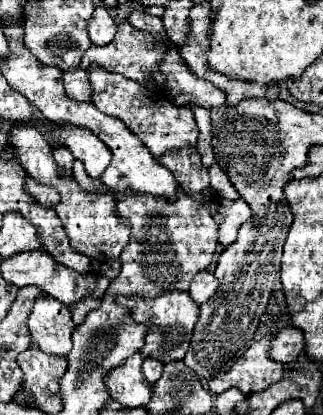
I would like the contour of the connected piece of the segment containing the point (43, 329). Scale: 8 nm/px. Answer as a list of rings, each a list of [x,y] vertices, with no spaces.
[[[40,295],[34,303],[34,309],[28,317],[28,329],[32,343],[48,355],[66,357],[72,349],[72,331],[74,321],[62,303],[56,303],[50,295]]]

